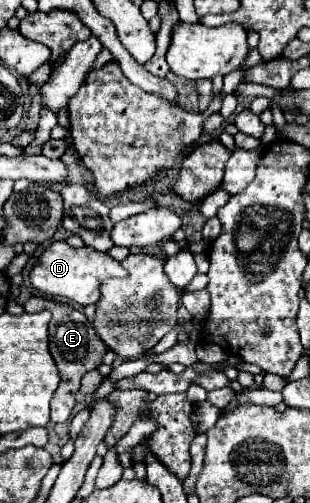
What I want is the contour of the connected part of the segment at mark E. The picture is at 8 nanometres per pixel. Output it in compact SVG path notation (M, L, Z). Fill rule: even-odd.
M33 297L31 301L27 301L27 311L39 311L39 309L49 309L53 313L51 321L49 321L49 349L51 349L51 355L59 367L59 373L61 373L61 383L51 399L51 421L53 423L65 423L71 413L73 413L73 407L75 407L75 393L79 391L79 383L81 383L81 377L87 373L87 371L93 371L101 365L101 359L103 355L107 353L107 347L105 343L97 337L93 325L89 323L89 319L85 317L85 313L81 313L79 309L73 309L71 305L67 303L53 303L49 299L43 299L43 297Z

